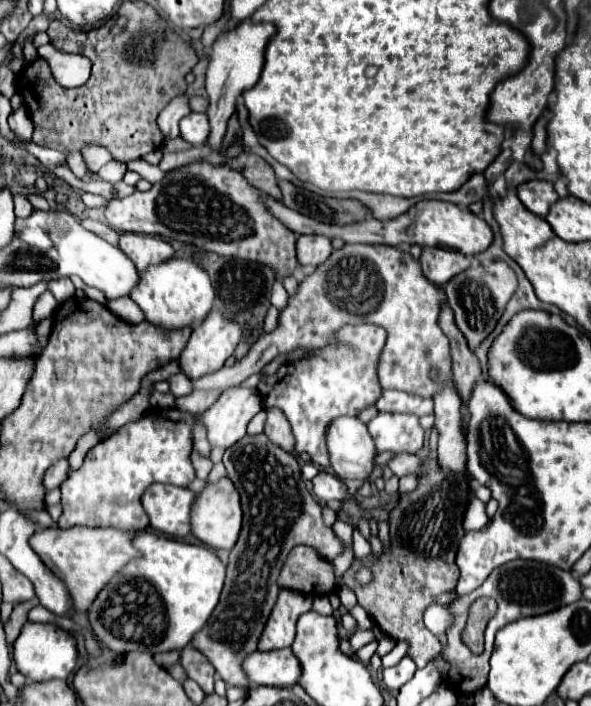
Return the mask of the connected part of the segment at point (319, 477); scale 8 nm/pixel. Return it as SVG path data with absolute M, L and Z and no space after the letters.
M318 472L312 480L314 484L314 494L320 498L320 500L350 500L350 494L348 494L348 488L346 484L334 476L334 474L328 474L328 472Z

